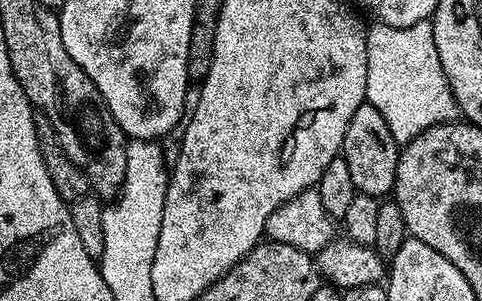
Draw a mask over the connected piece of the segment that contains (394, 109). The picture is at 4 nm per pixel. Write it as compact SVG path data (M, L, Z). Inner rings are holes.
M431 21L410 24L410 28L372 24L367 31L366 100L378 108L396 143L406 144L426 128L453 121L458 114L456 101L438 60Z

